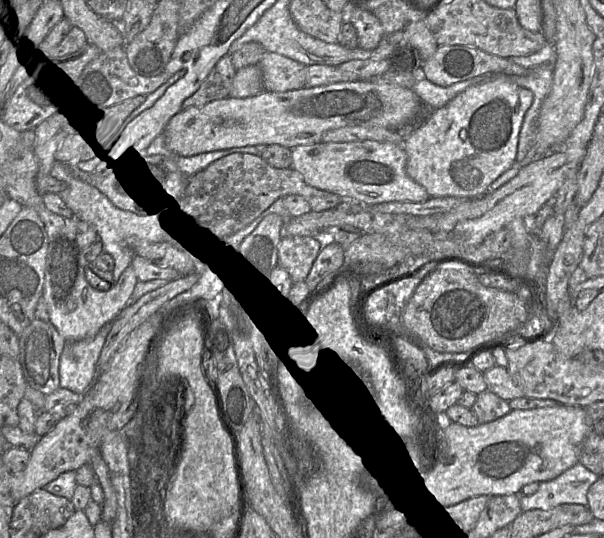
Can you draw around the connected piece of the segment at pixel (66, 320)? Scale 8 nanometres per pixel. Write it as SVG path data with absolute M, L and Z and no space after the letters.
M74 215L66 218L62 231L50 240L42 295L50 322L67 342L91 339L101 327L111 323L127 305L138 282L130 265L109 291L99 292L92 288L85 276L89 263L76 241L78 223L79 219Z

